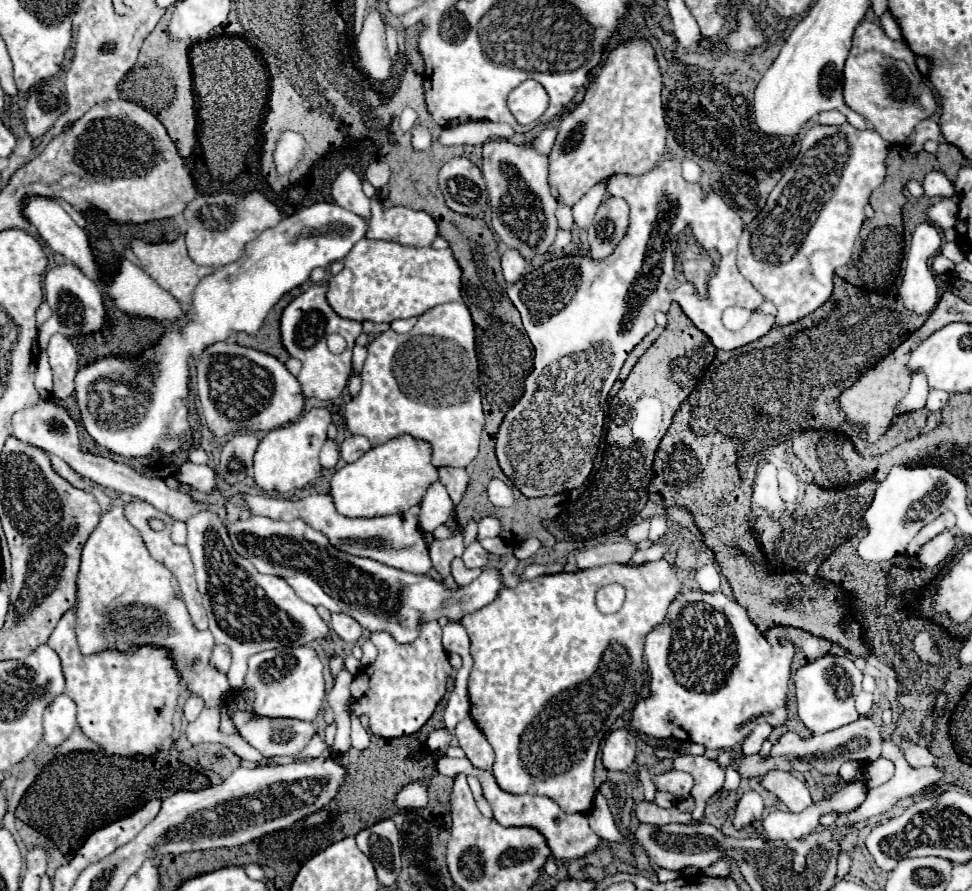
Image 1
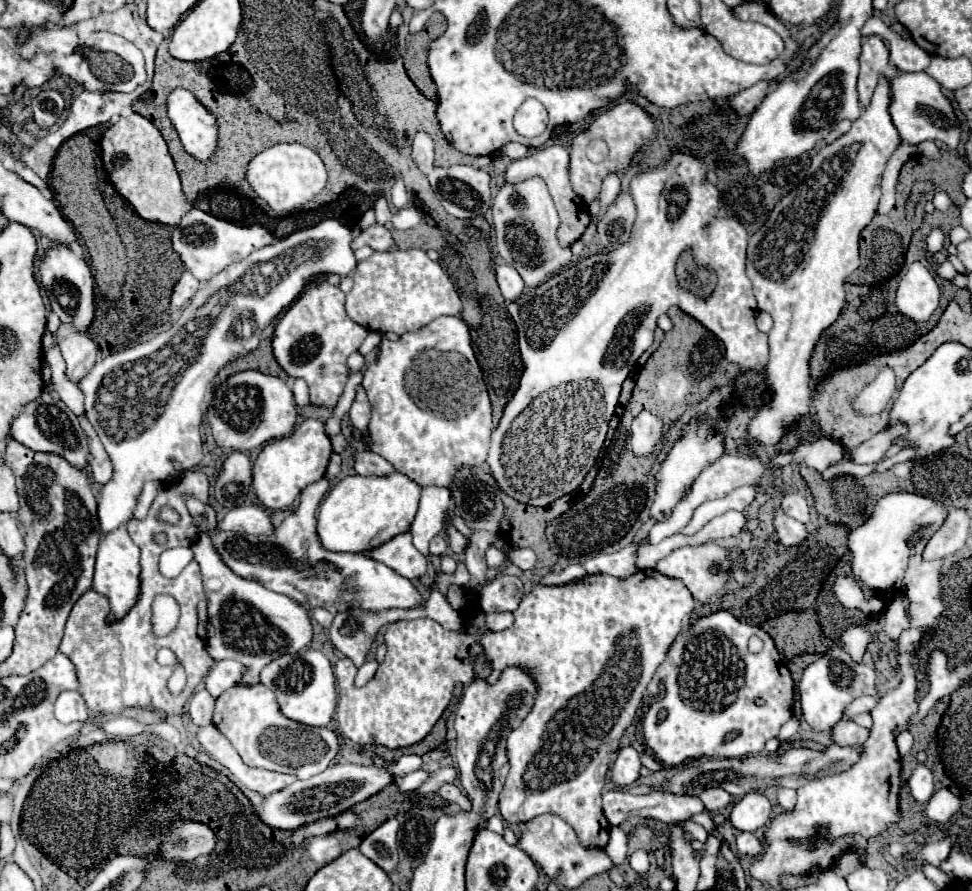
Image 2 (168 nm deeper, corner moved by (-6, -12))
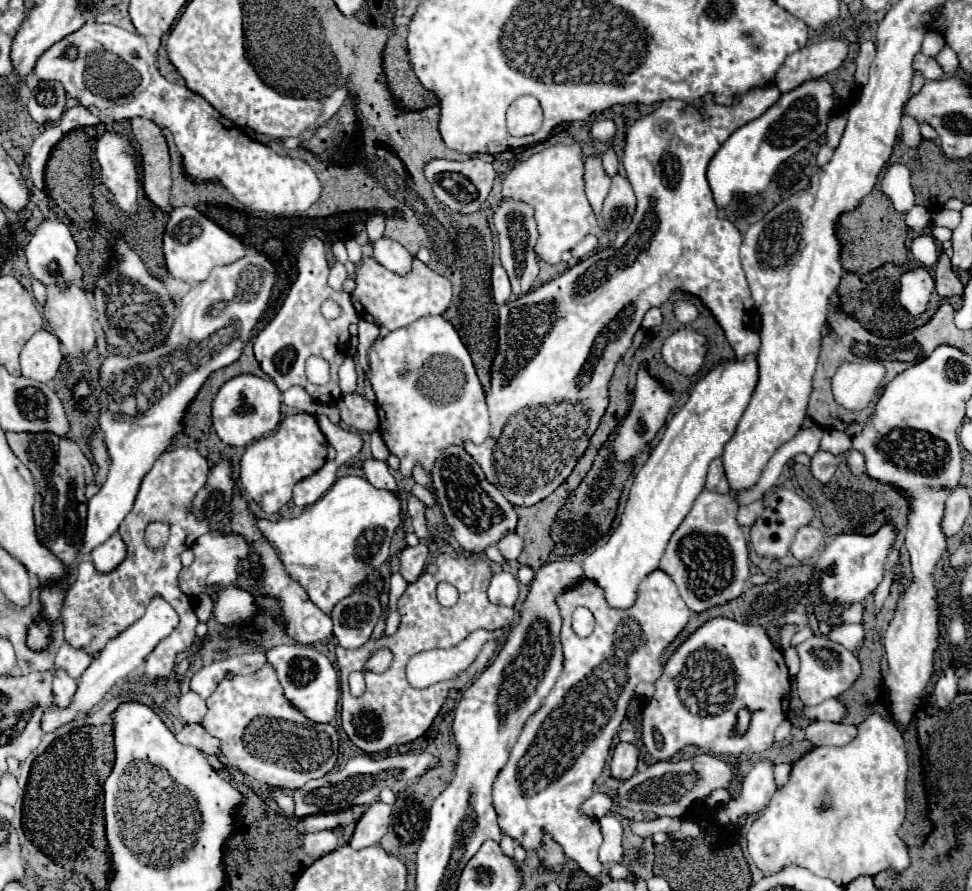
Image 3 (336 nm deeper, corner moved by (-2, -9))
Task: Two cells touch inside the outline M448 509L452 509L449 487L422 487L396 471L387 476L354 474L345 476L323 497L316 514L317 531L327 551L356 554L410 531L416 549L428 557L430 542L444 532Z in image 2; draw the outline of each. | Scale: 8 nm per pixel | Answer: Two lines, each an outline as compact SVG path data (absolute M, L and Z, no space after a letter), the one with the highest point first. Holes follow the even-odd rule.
M396 471L387 476L345 476L329 489L318 507L317 531L323 548L360 554L408 532L418 513L422 489L414 480Z
M425 486L422 489L418 513L410 525L413 544L424 556L429 555L429 545L435 536L443 534L446 512L452 509L449 487Z

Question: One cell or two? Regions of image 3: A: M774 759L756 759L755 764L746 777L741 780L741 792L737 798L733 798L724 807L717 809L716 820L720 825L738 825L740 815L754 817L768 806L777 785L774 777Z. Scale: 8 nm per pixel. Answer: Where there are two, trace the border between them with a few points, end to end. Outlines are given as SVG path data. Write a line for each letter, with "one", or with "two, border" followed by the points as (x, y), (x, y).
A: one

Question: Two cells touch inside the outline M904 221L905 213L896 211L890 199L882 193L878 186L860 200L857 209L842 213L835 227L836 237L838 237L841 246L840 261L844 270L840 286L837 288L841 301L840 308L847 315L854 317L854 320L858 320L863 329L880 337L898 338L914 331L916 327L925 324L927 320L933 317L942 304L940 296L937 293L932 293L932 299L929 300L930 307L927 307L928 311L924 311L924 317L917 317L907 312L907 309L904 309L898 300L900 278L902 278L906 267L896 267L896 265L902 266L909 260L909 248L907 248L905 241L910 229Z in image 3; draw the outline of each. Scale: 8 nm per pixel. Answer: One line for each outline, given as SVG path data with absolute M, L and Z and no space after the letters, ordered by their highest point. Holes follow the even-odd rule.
M878 186L860 200L857 209L844 212L839 217L835 231L840 241L840 261L844 272L868 273L885 263L904 265L908 263L908 252L905 241L909 227L905 221L905 213L894 209L892 202Z
M885 263L882 267L864 274L844 272L840 286L837 288L841 301L840 308L847 315L854 317L854 320L858 320L863 329L876 336L898 338L914 331L916 327L925 324L934 316L942 304L942 299L937 293L932 293L932 299L929 300L930 307L927 307L928 311L924 311L924 317L917 317L907 312L898 300L900 278L902 278L904 269L906 267L896 267L893 263Z

